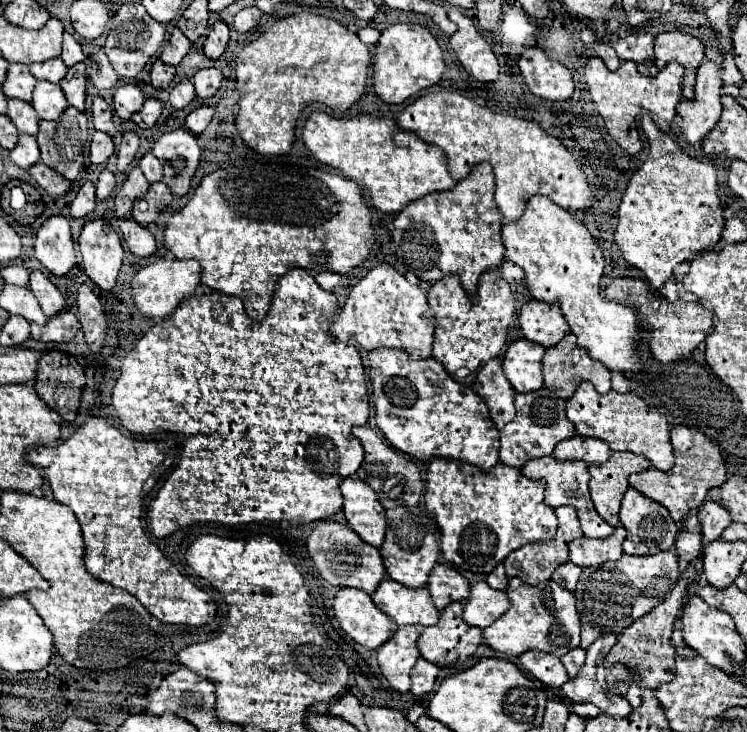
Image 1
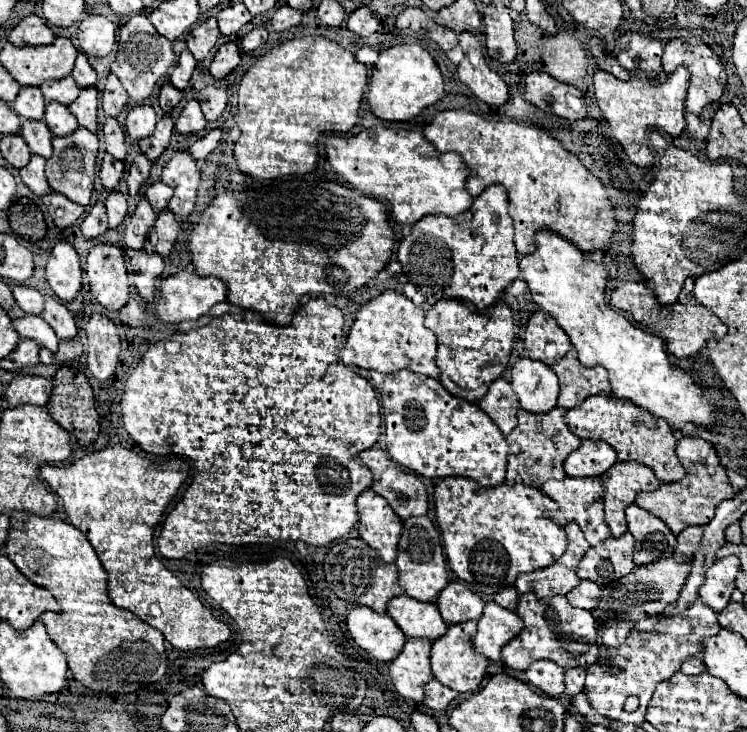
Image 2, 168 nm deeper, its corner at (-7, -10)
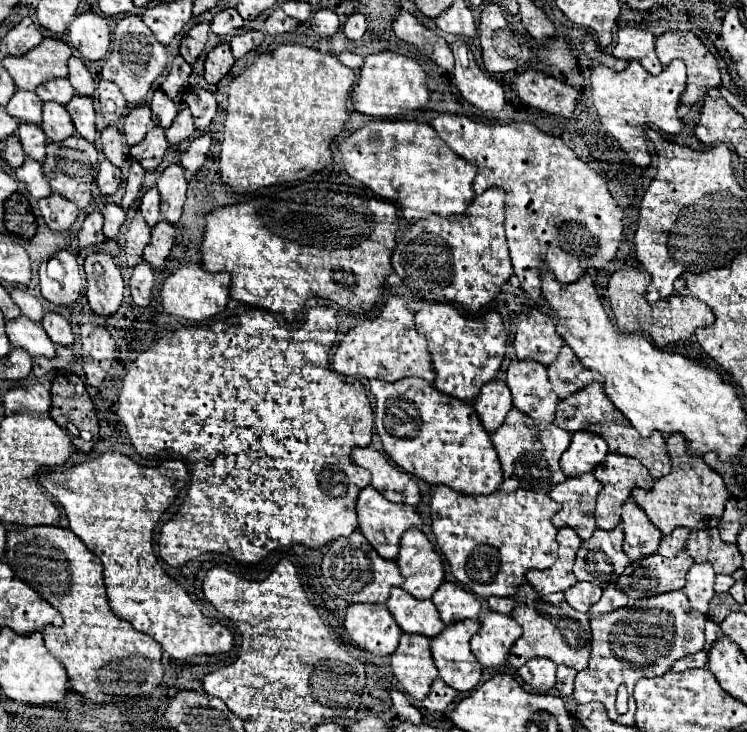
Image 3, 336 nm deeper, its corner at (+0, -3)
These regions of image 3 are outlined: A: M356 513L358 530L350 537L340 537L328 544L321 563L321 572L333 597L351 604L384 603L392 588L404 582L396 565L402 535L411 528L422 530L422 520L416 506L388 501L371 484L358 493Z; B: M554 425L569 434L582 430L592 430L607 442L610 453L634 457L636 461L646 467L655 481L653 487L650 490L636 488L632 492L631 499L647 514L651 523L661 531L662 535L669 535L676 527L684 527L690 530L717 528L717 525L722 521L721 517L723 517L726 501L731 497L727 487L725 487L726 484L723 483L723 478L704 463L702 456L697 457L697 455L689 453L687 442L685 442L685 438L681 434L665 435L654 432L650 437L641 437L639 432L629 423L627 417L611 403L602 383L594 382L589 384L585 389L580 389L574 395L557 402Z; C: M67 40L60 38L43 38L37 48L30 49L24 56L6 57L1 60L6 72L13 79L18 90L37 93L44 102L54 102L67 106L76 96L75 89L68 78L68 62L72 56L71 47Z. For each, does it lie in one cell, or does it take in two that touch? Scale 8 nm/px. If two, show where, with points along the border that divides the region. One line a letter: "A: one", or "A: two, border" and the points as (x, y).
A: two, border (358, 529), (378, 554), (384, 558), (395, 560)
B: two, border (666, 435), (665, 448), (671, 467), (666, 474), (655, 481)
C: two, border (67, 78), (55, 77), (46, 80), (34, 92)

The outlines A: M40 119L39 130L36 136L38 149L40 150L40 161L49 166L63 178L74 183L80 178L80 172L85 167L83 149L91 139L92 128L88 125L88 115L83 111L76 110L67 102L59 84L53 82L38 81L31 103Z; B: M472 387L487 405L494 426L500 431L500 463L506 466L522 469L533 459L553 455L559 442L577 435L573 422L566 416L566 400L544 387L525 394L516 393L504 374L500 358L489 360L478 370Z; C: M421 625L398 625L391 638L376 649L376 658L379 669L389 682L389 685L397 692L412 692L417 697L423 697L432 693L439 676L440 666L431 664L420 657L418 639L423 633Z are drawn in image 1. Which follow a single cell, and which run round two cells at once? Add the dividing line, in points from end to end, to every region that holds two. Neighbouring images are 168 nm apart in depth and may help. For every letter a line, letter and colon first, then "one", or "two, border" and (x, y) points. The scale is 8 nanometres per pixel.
A: two, border (69, 105), (56, 119), (40, 120)
B: two, border (516, 393), (513, 396), (515, 415), (500, 431)
C: two, border (419, 656), (410, 669), (410, 690)

